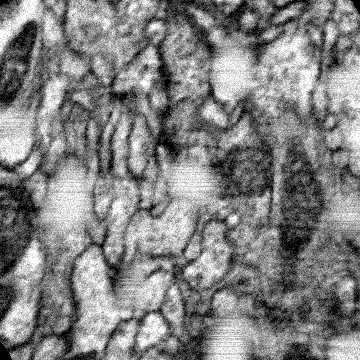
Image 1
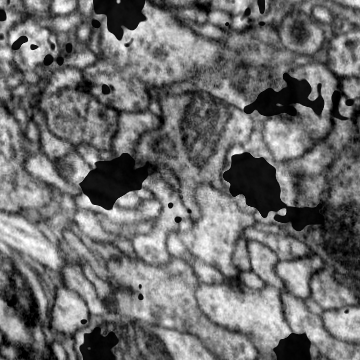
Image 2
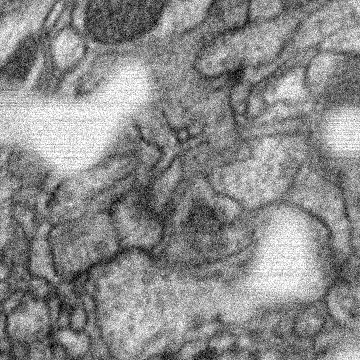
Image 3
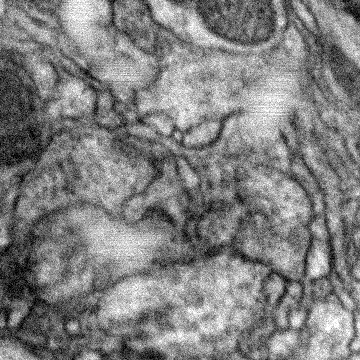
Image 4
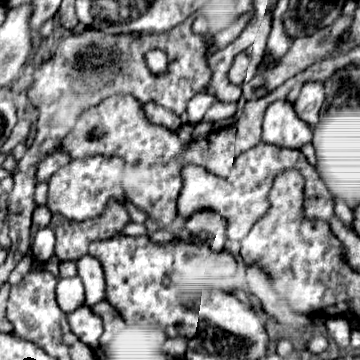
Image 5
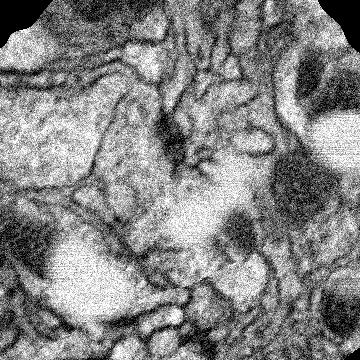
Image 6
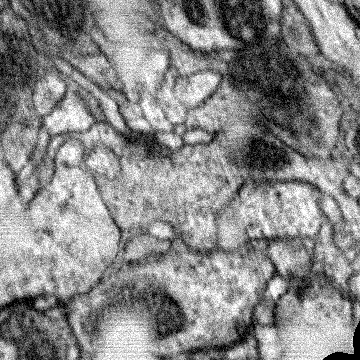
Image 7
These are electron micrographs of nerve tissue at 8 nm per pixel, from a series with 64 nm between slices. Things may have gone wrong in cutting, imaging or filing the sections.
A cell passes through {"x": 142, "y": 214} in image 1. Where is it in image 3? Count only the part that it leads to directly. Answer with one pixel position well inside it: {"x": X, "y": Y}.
{"x": 161, "y": 74}

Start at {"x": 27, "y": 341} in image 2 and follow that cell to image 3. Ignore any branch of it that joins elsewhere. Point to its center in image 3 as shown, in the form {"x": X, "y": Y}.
{"x": 10, "y": 68}

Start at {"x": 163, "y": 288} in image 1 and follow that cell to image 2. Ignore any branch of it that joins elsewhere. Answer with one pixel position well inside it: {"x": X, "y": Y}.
{"x": 262, "y": 260}

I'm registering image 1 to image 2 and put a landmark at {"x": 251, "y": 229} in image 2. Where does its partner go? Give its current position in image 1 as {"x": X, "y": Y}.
{"x": 171, "y": 266}

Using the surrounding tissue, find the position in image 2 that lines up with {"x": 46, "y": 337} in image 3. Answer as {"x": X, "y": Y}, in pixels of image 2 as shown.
{"x": 45, "y": 24}

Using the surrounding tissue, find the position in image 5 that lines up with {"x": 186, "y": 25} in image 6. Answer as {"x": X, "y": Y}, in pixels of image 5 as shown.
{"x": 286, "y": 80}

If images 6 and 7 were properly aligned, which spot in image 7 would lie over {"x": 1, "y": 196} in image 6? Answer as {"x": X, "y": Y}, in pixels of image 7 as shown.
{"x": 80, "y": 313}

